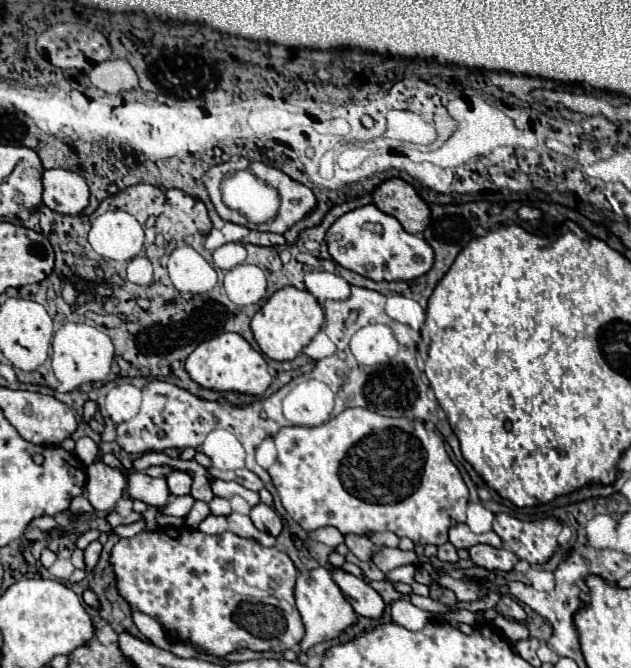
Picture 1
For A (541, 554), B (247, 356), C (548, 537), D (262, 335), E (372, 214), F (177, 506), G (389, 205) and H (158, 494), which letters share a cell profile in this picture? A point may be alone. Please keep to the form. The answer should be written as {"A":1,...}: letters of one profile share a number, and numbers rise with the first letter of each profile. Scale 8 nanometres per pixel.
{"A":1,"B":2,"C":1,"D":3,"E":4,"F":5,"G":6,"H":7}

